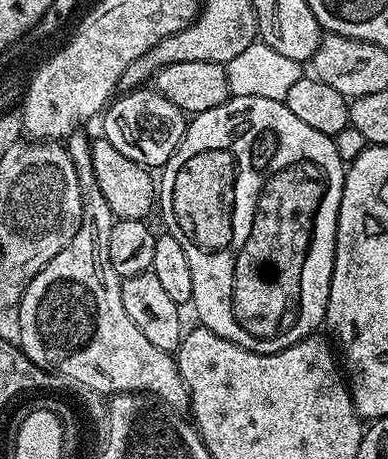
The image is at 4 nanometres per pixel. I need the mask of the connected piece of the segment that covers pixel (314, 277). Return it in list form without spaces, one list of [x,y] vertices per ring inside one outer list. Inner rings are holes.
[[[231,96],[226,102],[219,104],[219,108],[207,108],[207,112],[192,115],[191,121],[185,127],[183,140],[178,144],[177,150],[169,157],[169,161],[165,163],[160,171],[160,174],[162,174],[161,178],[159,174],[159,214],[161,210],[161,218],[165,221],[164,229],[171,236],[175,236],[175,240],[179,240],[183,252],[187,255],[187,265],[191,268],[191,288],[193,289],[191,309],[197,313],[196,321],[200,325],[205,326],[219,336],[223,336],[223,340],[231,340],[231,344],[239,344],[239,348],[247,348],[251,352],[259,352],[260,354],[283,352],[283,348],[291,348],[291,344],[318,333],[317,325],[320,327],[324,323],[325,309],[329,303],[329,285],[333,275],[333,261],[335,260],[335,248],[337,247],[337,217],[339,216],[339,204],[343,196],[346,169],[346,163],[341,161],[339,152],[335,152],[332,137],[323,132],[315,132],[315,128],[303,124],[303,120],[299,120],[299,116],[295,116],[295,112],[291,112],[291,108],[287,108],[284,101],[264,99],[261,96]],[[209,132],[245,132],[245,146],[253,146],[253,142],[255,142],[255,144],[269,144],[269,146],[277,148],[273,152],[273,162],[269,158],[269,164],[273,164],[273,166],[281,164],[281,168],[271,172],[271,184],[265,190],[267,194],[261,202],[257,220],[251,220],[249,212],[245,212],[245,216],[247,216],[245,226],[241,226],[241,212],[239,212],[239,216],[227,216],[229,210],[231,210],[229,208],[231,206],[229,196],[231,196],[231,174],[233,174],[231,166],[233,164],[231,164],[231,156],[227,156],[227,152],[215,150],[211,146],[209,136],[207,136]]]

